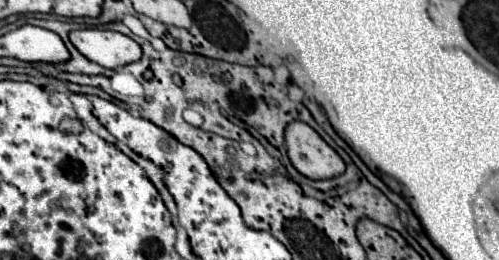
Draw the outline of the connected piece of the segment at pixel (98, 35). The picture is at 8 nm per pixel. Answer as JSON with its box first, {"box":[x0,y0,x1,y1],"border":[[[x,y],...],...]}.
{"box":[68,29,142,69],"border":[[[78,29],[70,31],[68,39],[86,59],[106,69],[116,69],[142,57],[142,49],[134,39],[110,29]]]}

